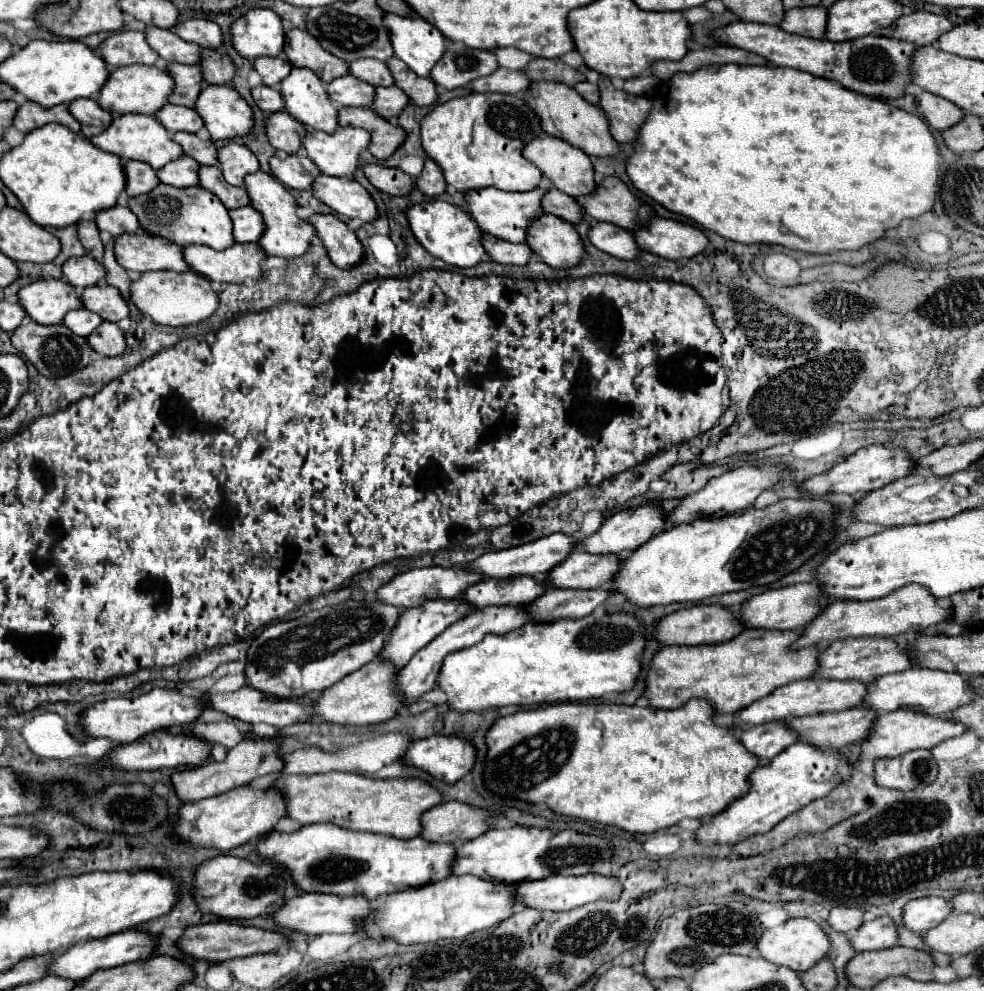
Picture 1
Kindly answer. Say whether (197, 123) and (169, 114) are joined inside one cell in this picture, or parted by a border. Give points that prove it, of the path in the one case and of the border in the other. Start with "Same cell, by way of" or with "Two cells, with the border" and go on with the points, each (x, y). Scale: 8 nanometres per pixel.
Same cell, by way of (172, 125)

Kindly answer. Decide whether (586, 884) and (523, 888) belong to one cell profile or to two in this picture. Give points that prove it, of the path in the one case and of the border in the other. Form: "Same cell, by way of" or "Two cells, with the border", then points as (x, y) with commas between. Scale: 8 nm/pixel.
Same cell, by way of (555, 887)

